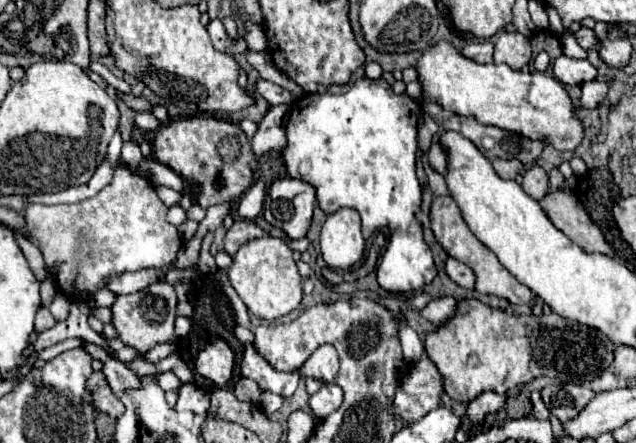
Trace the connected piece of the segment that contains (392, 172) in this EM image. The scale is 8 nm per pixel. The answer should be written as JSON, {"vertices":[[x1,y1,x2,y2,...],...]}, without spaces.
{"vertices":[[361,78,351,86,349,92,339,96,327,92,305,94,289,110,287,148,283,152,287,172,293,178,309,182,317,190,317,202,325,214,333,214,341,206,355,208,361,216,363,236,371,236,381,228,389,228,389,244,377,268,377,280,381,288,389,292,409,292,423,288,437,274,433,254,423,242,423,226,415,218,415,212,421,208,421,186,415,174,419,114,421,104,407,94,397,96,383,78]]}

